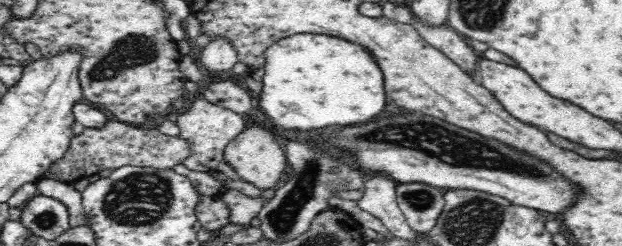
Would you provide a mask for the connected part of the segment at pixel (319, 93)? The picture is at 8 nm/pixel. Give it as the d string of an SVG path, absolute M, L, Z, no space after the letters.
M300 33L280 39L265 52L259 106L274 126L288 130L372 120L384 110L387 94L382 71L372 56L358 43L327 34Z

